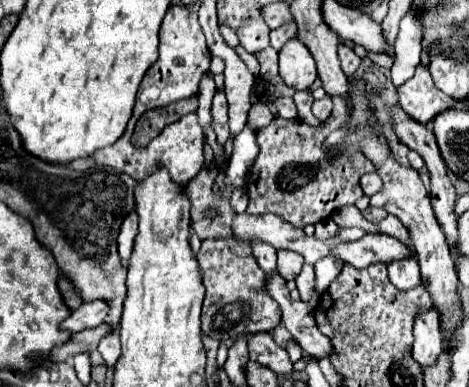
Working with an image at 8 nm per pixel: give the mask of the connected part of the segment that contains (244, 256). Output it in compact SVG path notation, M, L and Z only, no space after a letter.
M205 239L197 253L207 289L201 315L201 331L221 343L239 335L271 331L281 321L279 303L267 293L267 273L257 265L247 241Z

